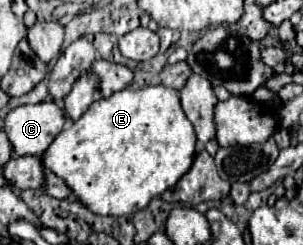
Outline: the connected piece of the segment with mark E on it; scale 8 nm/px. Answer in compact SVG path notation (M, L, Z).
M159 84L139 90L125 88L109 98L93 102L77 122L71 122L71 126L53 140L53 144L43 152L41 162L45 170L55 172L67 182L67 186L71 186L71 192L79 202L83 202L83 206L95 210L95 214L117 218L119 214L133 214L135 210L145 208L151 198L173 188L175 182L179 182L179 178L191 168L195 152L197 138L191 122L183 114L179 92Z

